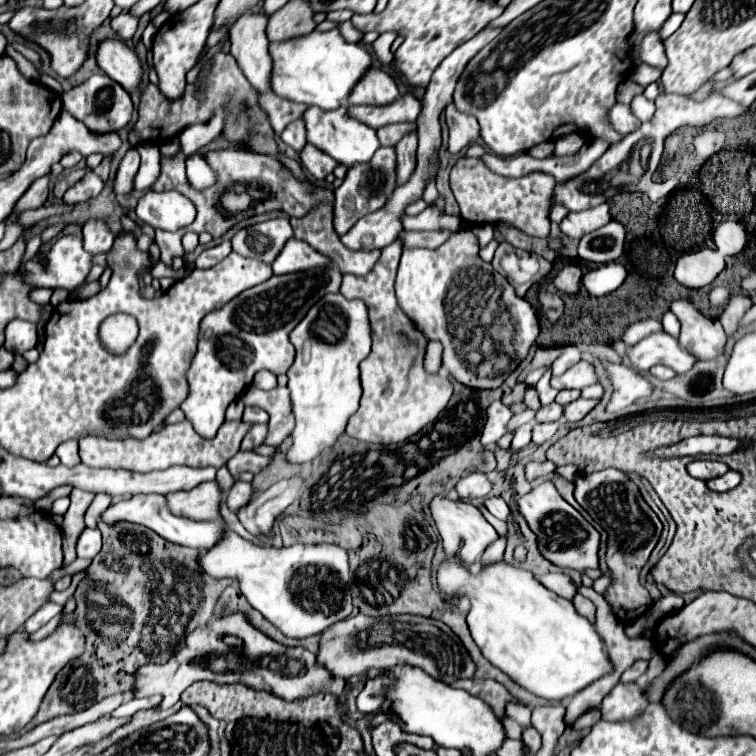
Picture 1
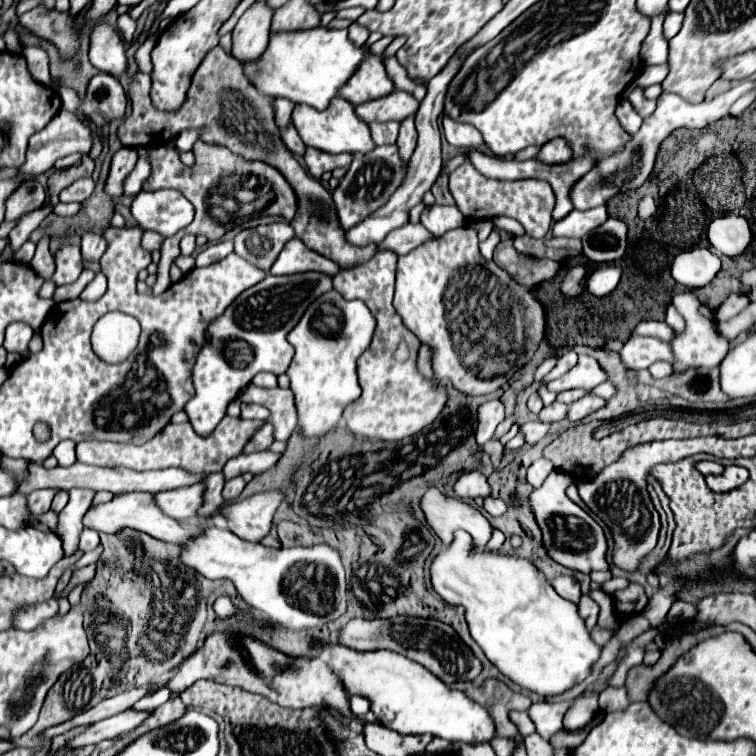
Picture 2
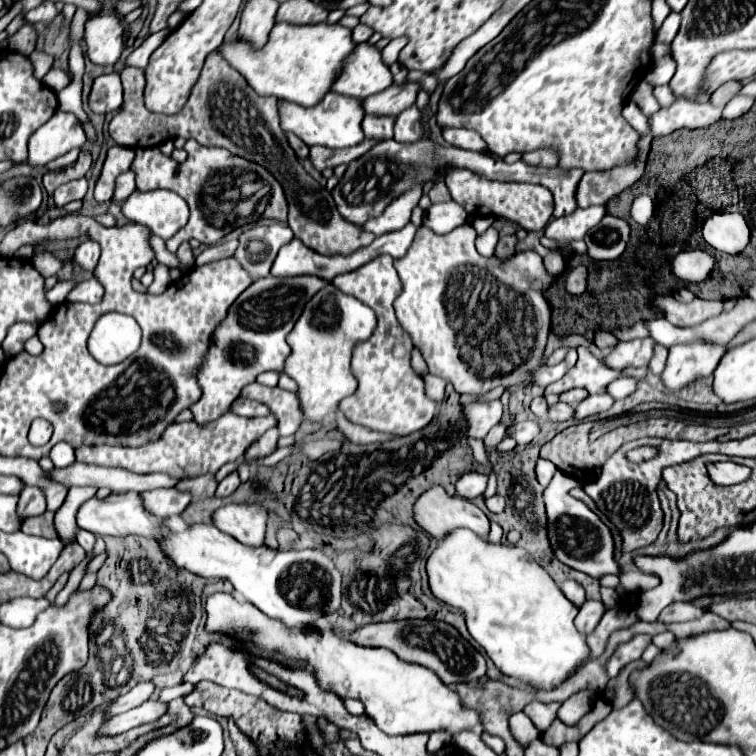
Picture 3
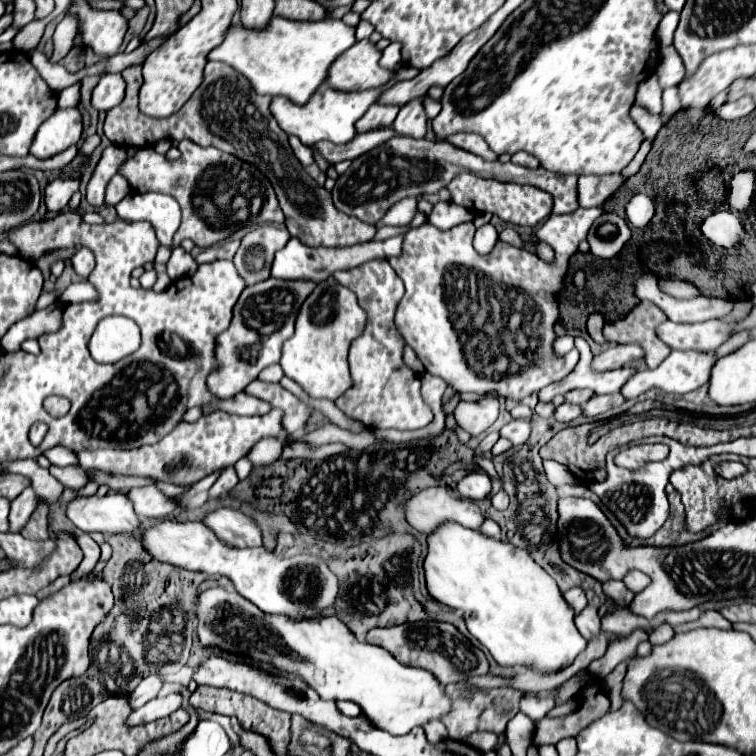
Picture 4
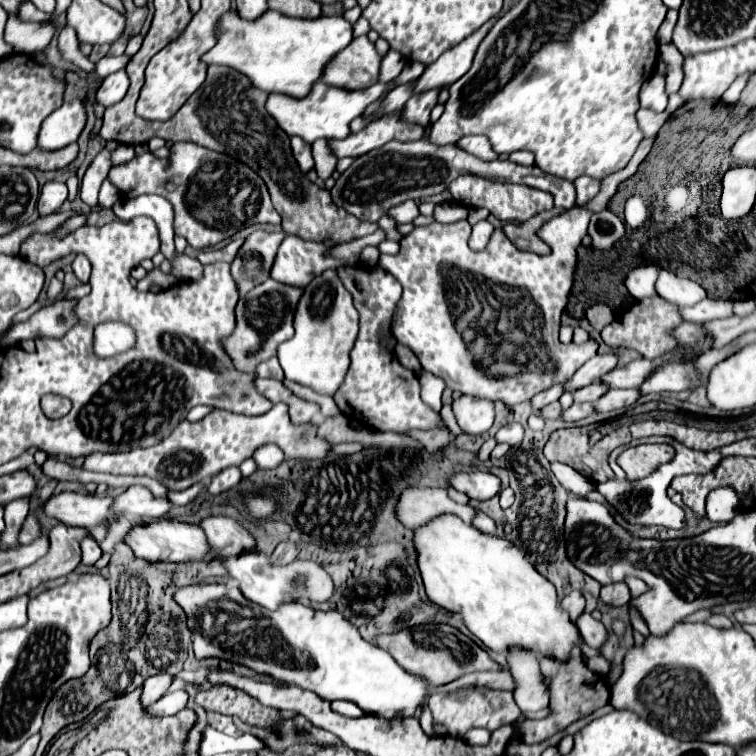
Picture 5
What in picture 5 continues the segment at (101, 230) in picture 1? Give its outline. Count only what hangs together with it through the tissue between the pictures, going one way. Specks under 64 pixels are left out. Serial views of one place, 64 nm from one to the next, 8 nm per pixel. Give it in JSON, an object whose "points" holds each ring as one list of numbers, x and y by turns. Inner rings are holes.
{"points":[[76,256,74,262,72,262,72,268,74,268,76,278,86,284,88,278,90,278,90,268,92,268,92,266,88,264,88,258,86,258,86,256]]}

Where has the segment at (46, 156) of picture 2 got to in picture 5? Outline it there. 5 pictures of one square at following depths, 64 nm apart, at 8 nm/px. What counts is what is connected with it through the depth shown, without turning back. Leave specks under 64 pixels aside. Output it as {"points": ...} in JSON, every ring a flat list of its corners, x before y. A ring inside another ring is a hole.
{"points":[[82,98,64,102,44,120,38,136,38,146,44,150,56,150,76,142,82,132,82,116,86,116]]}

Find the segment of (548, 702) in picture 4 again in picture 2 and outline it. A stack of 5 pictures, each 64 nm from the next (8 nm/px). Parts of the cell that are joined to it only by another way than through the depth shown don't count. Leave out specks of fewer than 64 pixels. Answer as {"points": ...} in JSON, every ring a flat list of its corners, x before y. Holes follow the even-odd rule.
{"points":[[534,702,528,708,528,716,536,726,536,732,544,738,550,740,556,730,562,728,562,716,568,708,568,702,554,702,554,704,544,704,544,702]]}

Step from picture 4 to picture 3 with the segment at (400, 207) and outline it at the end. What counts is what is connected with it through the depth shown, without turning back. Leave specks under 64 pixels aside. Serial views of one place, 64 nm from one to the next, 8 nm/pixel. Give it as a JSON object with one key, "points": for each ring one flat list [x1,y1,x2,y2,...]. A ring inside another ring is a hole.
{"points":[[416,186,416,188,412,188,412,192,392,200,392,204,384,210,382,216,372,218,372,220,368,220,368,224,364,224,364,230,374,232,376,236,382,236,386,232,404,228,410,222,410,214,412,214,414,206,418,204,420,196,422,196,422,186]]}

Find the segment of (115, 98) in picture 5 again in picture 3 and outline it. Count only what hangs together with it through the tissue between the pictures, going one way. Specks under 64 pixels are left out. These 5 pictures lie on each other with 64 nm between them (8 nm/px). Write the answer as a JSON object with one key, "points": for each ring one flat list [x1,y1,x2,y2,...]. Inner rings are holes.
{"points":[[116,72,102,74,94,80,90,92,90,110,96,114,118,112,122,104,122,82]]}

